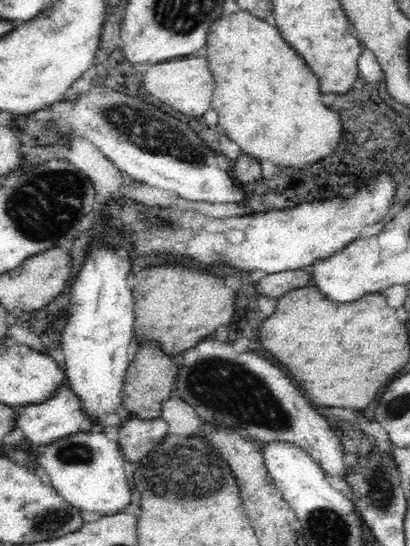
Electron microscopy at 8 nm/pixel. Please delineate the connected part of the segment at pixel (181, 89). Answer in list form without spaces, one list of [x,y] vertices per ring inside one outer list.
[[[182,56],[163,62],[163,64],[153,64],[143,76],[145,90],[151,96],[155,96],[163,104],[187,116],[201,116],[209,110],[209,104],[213,98],[214,79],[208,67],[208,60],[203,56]]]

